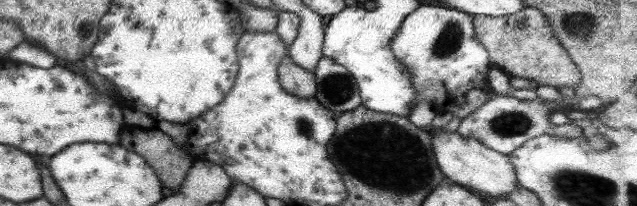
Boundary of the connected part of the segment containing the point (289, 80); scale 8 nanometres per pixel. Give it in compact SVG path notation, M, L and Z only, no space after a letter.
M286 54L278 64L278 81L281 89L297 98L314 98L314 73L299 68Z

